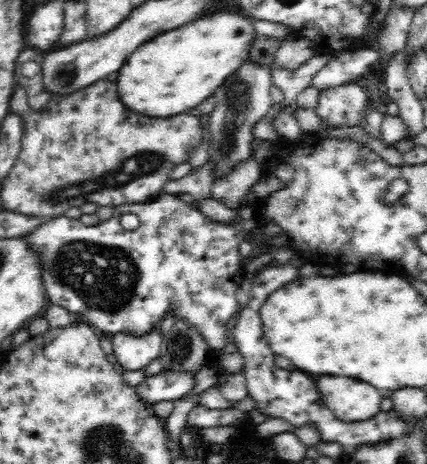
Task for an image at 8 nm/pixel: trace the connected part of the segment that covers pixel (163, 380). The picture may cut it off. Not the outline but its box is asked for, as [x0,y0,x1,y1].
[135,369,197,406]

